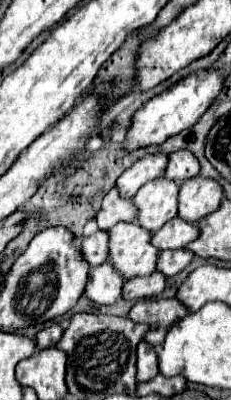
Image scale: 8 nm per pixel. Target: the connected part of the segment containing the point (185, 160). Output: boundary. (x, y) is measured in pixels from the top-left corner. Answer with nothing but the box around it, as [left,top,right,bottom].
[165,149,201,183]

